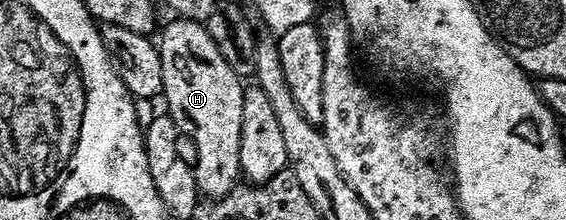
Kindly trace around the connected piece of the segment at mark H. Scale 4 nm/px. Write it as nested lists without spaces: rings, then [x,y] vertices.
[[[172,18],[164,28],[158,47],[161,52],[161,68],[164,84],[161,97],[166,98],[165,113],[176,124],[179,135],[190,137],[194,145],[194,154],[198,162],[193,163],[194,178],[198,181],[199,195],[207,199],[223,198],[239,181],[240,171],[240,124],[241,100],[244,89],[243,79],[234,70],[234,66],[224,60],[212,36],[203,23],[187,18]]]

